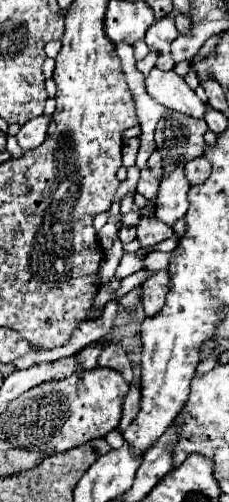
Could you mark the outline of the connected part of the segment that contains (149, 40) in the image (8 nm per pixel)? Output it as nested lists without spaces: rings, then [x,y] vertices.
[[[165,16],[161,18],[159,22],[155,22],[147,36],[145,36],[145,44],[149,46],[151,52],[157,52],[157,62],[155,66],[163,72],[169,72],[173,70],[175,62],[171,58],[171,42],[177,38],[177,28],[175,28],[175,22],[171,16]]]

